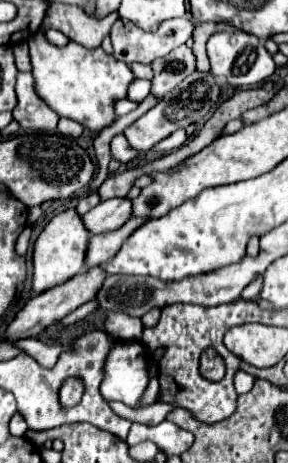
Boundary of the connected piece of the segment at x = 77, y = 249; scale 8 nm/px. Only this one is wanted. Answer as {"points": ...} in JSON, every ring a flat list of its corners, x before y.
{"points":[[67,209,59,215,55,215,45,225,45,229,41,231,41,235,37,237,37,241,33,245,33,283,31,283,31,289,35,293,43,293,49,287,57,287,57,285,65,283,67,279,79,275,81,267,83,267,83,251,87,247,87,239,89,239,87,229,83,227,83,221,75,209]]}

